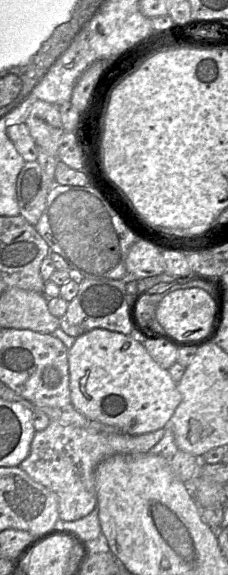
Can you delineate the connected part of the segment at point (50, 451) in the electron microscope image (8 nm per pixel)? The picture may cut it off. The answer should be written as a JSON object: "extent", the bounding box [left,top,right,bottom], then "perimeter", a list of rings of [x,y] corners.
{"extent":[19,420,163,522],"perimeter":[[[50,420],[46,429],[35,432],[30,453],[19,467],[34,481],[56,493],[60,522],[75,521],[97,506],[95,470],[100,462],[116,454],[148,453],[163,436],[161,429],[142,435],[91,433]]]}

